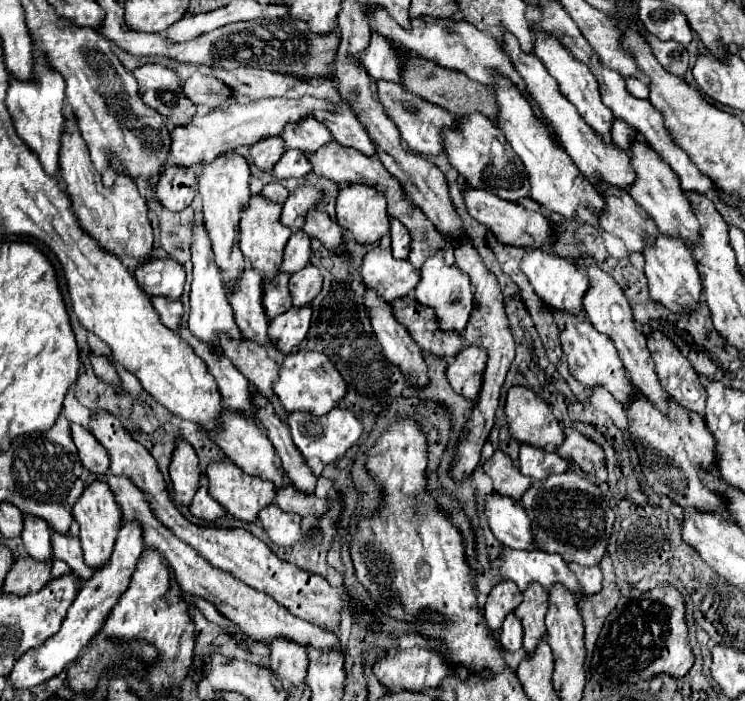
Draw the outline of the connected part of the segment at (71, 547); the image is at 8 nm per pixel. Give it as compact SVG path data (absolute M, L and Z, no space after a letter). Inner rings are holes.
M52 533L52 551L54 551L54 557L56 559L62 559L70 565L70 569L80 577L80 579L90 579L96 571L90 569L86 563L84 563L84 557L82 557L82 547L78 543L78 537L72 537L72 535L58 535L58 533Z

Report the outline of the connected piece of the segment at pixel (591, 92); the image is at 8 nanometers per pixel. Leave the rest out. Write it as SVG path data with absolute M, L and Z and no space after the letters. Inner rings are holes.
M534 31L536 35L536 43L534 43L534 53L542 59L542 63L546 63L546 69L550 71L550 75L554 75L554 79L558 79L558 87L562 91L562 95L566 95L566 99L570 99L570 103L578 109L578 113L582 115L582 119L598 133L604 137L604 141L612 141L610 137L610 127L614 121L612 111L602 103L600 95L598 95L598 81L594 79L592 71L580 63L578 59L574 59L574 55L570 55L570 51L566 51L566 47L562 47L556 39L550 39L550 35L542 35L542 31Z

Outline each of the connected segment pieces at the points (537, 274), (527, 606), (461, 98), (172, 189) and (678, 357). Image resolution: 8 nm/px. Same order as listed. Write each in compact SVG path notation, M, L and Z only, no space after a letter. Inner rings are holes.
M526 249L526 255L522 259L522 271L528 275L534 291L538 293L538 297L552 309L558 311L568 311L568 313L578 313L584 315L584 307L582 307L582 299L590 287L588 283L588 275L578 269L574 263L560 259L554 253L542 251L542 249Z
M532 583L524 593L524 601L514 609L514 615L524 625L522 649L526 653L532 653L538 647L538 643L546 637L546 625L544 625L546 609L548 609L548 591L538 587L538 583Z
M416 57L416 59L410 59L406 63L406 69L404 69L404 77L402 77L402 85L418 95L420 99L428 101L428 103L434 103L442 109L446 109L448 113L454 113L458 117L466 117L466 115L472 115L472 113L482 113L486 115L490 121L498 123L498 103L496 103L496 93L486 87L486 85L480 85L472 79L468 79L464 73L458 73L458 71L450 71L450 69L444 69L440 65L436 65L434 61L428 61L428 59L422 59L422 57ZM416 67L416 71L412 69Z
M166 167L156 185L158 201L170 211L186 209L196 195L196 175L194 169Z
M652 331L652 337L648 339L648 349L652 353L656 373L664 391L678 405L704 417L706 389L700 381L700 375L692 369L690 361L684 359L676 345L660 331Z

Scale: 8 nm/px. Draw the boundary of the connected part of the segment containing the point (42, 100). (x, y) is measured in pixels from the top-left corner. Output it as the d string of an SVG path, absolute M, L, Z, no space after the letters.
M34 51L34 79L32 83L22 83L14 79L6 93L6 107L18 131L18 137L38 155L46 173L56 175L58 171L58 155L60 155L60 137L64 129L64 89L66 83L58 75L58 71L50 71L46 67L46 55L38 55Z

